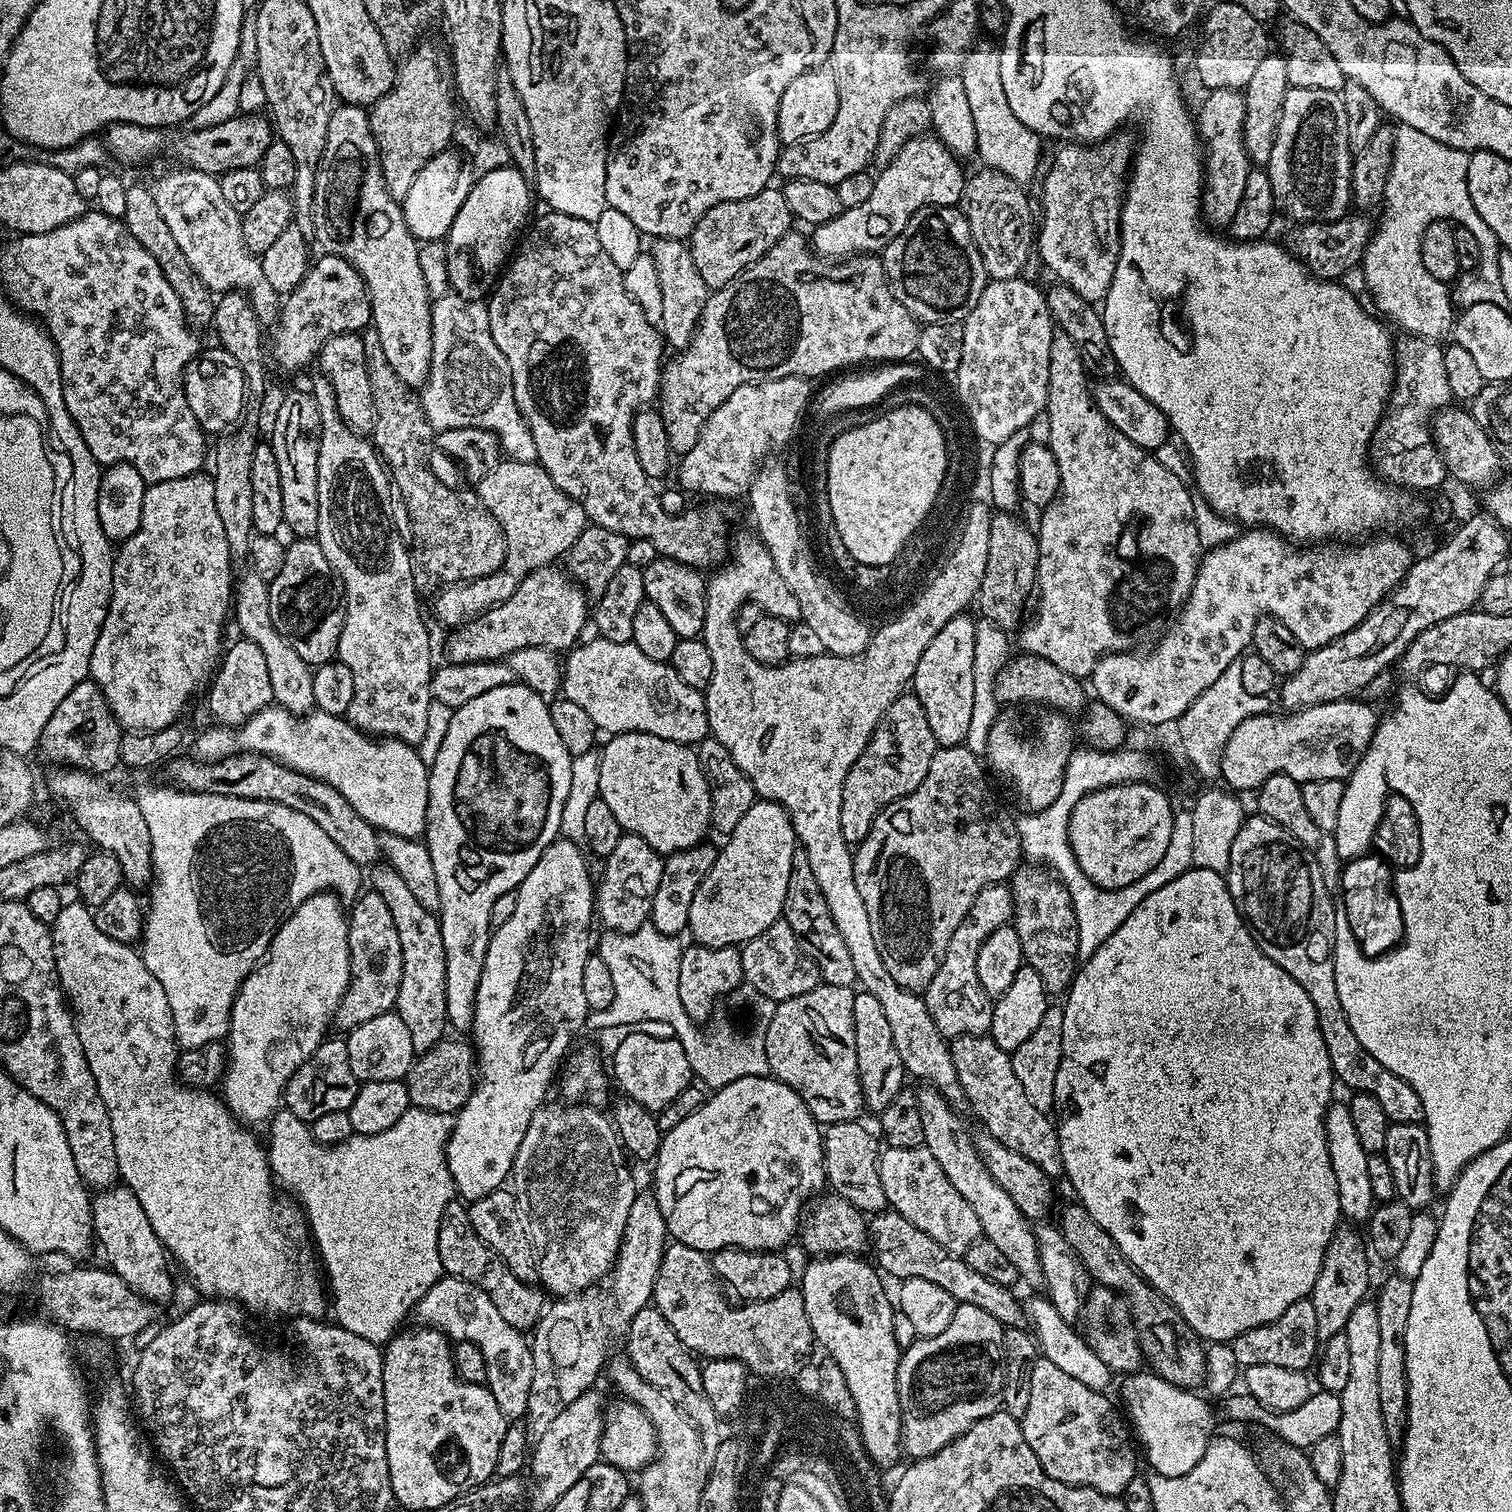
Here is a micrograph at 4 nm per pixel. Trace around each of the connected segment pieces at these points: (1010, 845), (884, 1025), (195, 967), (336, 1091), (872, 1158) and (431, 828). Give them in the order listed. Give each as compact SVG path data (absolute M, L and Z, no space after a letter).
M955 744L949 748L937 747L934 758L930 762L930 770L926 770L926 778L922 778L922 782L910 794L885 806L874 818L874 822L870 826L870 834L866 834L864 841L855 845L854 848L854 879L858 884L858 891L862 894L863 901L866 902L867 917L870 918L875 945L878 946L878 952L886 964L886 969L890 970L891 977L906 991L920 994L930 986L930 978L934 978L934 974L938 974L938 966L942 966L946 946L950 946L950 938L953 936L954 930L958 930L958 922L962 922L962 918L966 918L966 910L970 910L970 906L974 906L974 898L978 898L978 894L986 886L1011 881L1012 873L1022 863L1020 839L1013 813L1008 813L996 801L995 794L988 789L989 773L982 760L982 765L980 765L980 760L981 757L977 753L971 752L964 744Z
M863 990L857 991L854 998L854 1046L858 1050L858 1078L862 1082L864 1107L869 1113L879 1114L894 1102L899 1092L905 1091L906 1071L894 1046L893 1031L881 1003L873 994Z
M163 787L148 788L134 796L150 830L154 869L152 897L146 900L142 955L146 970L166 990L177 1045L187 1050L227 1037L230 1014L242 982L263 960L284 919L298 910L306 898L319 892L333 893L344 902L355 901L362 892L362 868L342 854L342 846L333 842L318 822L298 814L298 810L290 810L290 806L237 796L202 796Z
M324 1039L309 1060L302 1062L302 1066L294 1070L290 1082L286 1082L282 1097L283 1107L290 1109L299 1120L311 1122L322 1118L322 1114L347 1112L356 1093L361 1091L361 1081L356 1080L354 1070L350 1070L347 1039L332 1039Z
M860 1120L838 1122L823 1129L824 1138L824 1179L827 1187L846 1202L853 1204L865 1214L883 1212L889 1207L886 1192L879 1178L879 1160L882 1151L877 1133L863 1128Z
M519 682L498 686L498 690L490 690L479 698L473 698L466 702L466 706L453 711L450 730L446 730L442 750L438 750L438 758L434 758L428 773L428 809L422 840L428 845L430 862L434 862L434 875L438 878L438 919L442 930L442 946L446 950L446 1014L449 1025L453 1029L456 1027L460 1032L467 1033L472 1027L478 982L482 982L482 966L486 962L486 950L494 931L490 922L490 910L494 906L492 900L502 898L502 894L507 892L515 892L526 878L526 874L534 870L534 862L542 858L546 846L550 846L561 835L562 806L566 802L566 794L570 794L572 755L566 750L566 746L562 746L562 738L558 738L558 730L554 726L554 718L550 718L548 706L549 701L539 692Z

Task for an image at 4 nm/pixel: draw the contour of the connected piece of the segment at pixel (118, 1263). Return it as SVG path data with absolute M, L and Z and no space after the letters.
M113 1186L97 1191L90 1201L94 1240L108 1259L107 1267L116 1272L118 1278L122 1278L122 1282L126 1282L126 1286L130 1286L130 1290L134 1290L144 1300L149 1300L154 1306L166 1303L172 1296L172 1276L168 1273L170 1257L164 1251L164 1243L158 1238L158 1234L154 1234L154 1226L150 1226L150 1218L146 1218L146 1210L142 1210L138 1198L134 1198L134 1194L128 1188Z

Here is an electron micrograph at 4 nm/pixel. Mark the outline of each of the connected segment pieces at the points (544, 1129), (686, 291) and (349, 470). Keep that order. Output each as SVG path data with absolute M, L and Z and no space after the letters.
M583 1102L552 1103L545 1103L544 1107L536 1111L534 1118L530 1118L530 1126L526 1130L526 1138L522 1138L522 1146L518 1146L518 1154L514 1158L510 1188L516 1197L516 1204L520 1207L520 1215L524 1217L524 1225L528 1231L528 1236L532 1239L532 1247L536 1254L536 1270L539 1283L549 1293L551 1293L550 1291L556 1292L552 1294L561 1297L571 1296L574 1292L584 1292L591 1289L588 1288L591 1284L598 1283L597 1285L599 1285L611 1273L612 1266L616 1263L616 1255L620 1253L620 1243L624 1238L624 1231L626 1230L626 1218L630 1215L630 1206L634 1206L638 1185L636 1185L635 1178L632 1177L631 1170L628 1169L629 1161L626 1159L626 1153L620 1143L619 1136L616 1135L613 1123L605 1113L604 1116L600 1113L603 1111L599 1107Z
M683 240L651 241L650 255L654 258L654 266L658 266L658 282L662 285L662 318L659 329L667 343L683 350L692 341L692 335L700 324L700 315L706 306L710 290L698 274L698 266L694 266L692 249Z
M317 375L317 380L310 385L313 398L316 399L318 414L320 415L321 438L318 446L318 528L314 537L316 543L322 546L322 554L326 554L326 562L336 572L336 577L340 579L340 584L344 588L344 625L342 634L338 638L336 656L338 660L346 664L354 677L354 698L351 699L346 719L355 728L371 734L376 738L391 738L401 740L413 746L419 746L422 742L422 734L426 734L426 714L430 714L432 705L432 636L428 633L428 628L424 625L424 616L420 613L420 596L416 593L418 581L412 572L412 554L409 541L400 533L400 524L396 521L396 508L392 505L394 497L394 485L390 479L390 473L371 439L365 438L361 433L355 431L338 414L338 406L334 398L334 386L323 375Z

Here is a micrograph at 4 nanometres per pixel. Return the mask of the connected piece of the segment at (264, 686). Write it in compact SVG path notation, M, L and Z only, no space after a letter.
M236 638L229 648L227 645L223 649L218 667L207 688L208 712L216 719L213 721L220 726L245 724L251 716L273 703L270 673L266 671L266 657L255 642L243 638Z

